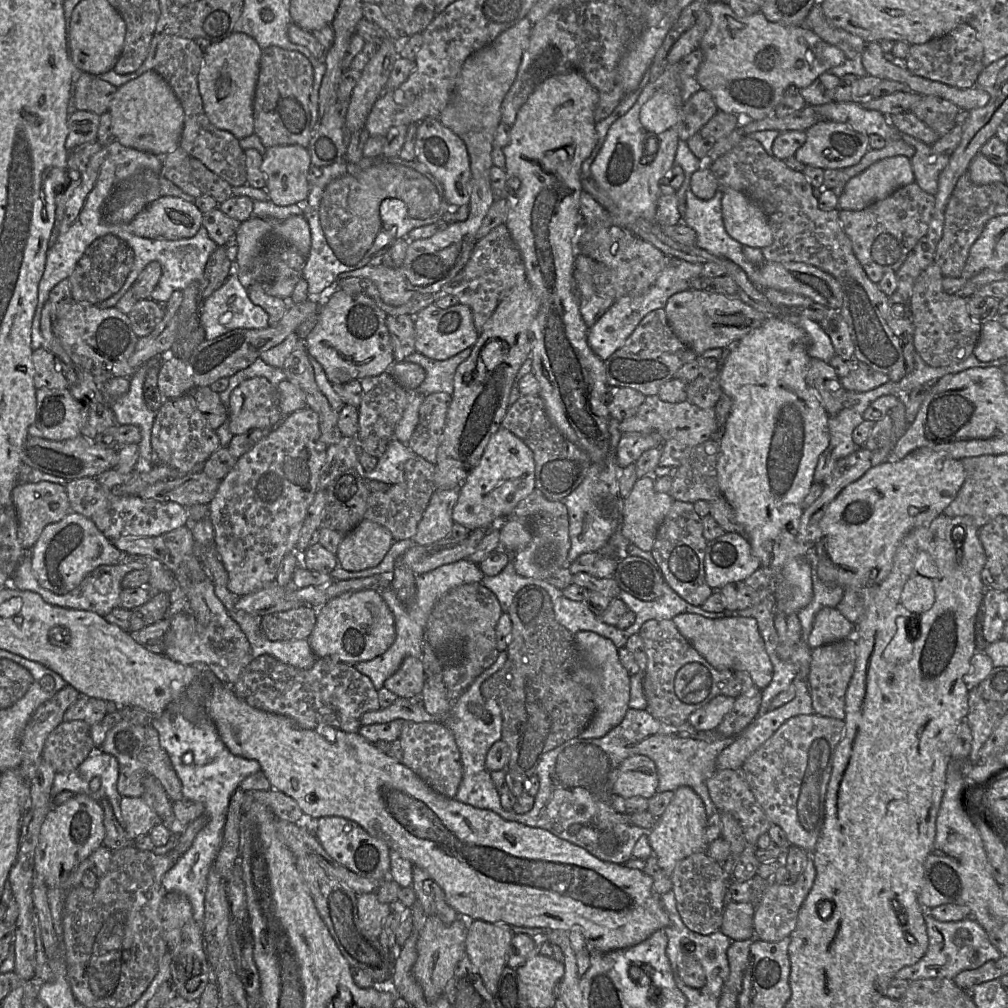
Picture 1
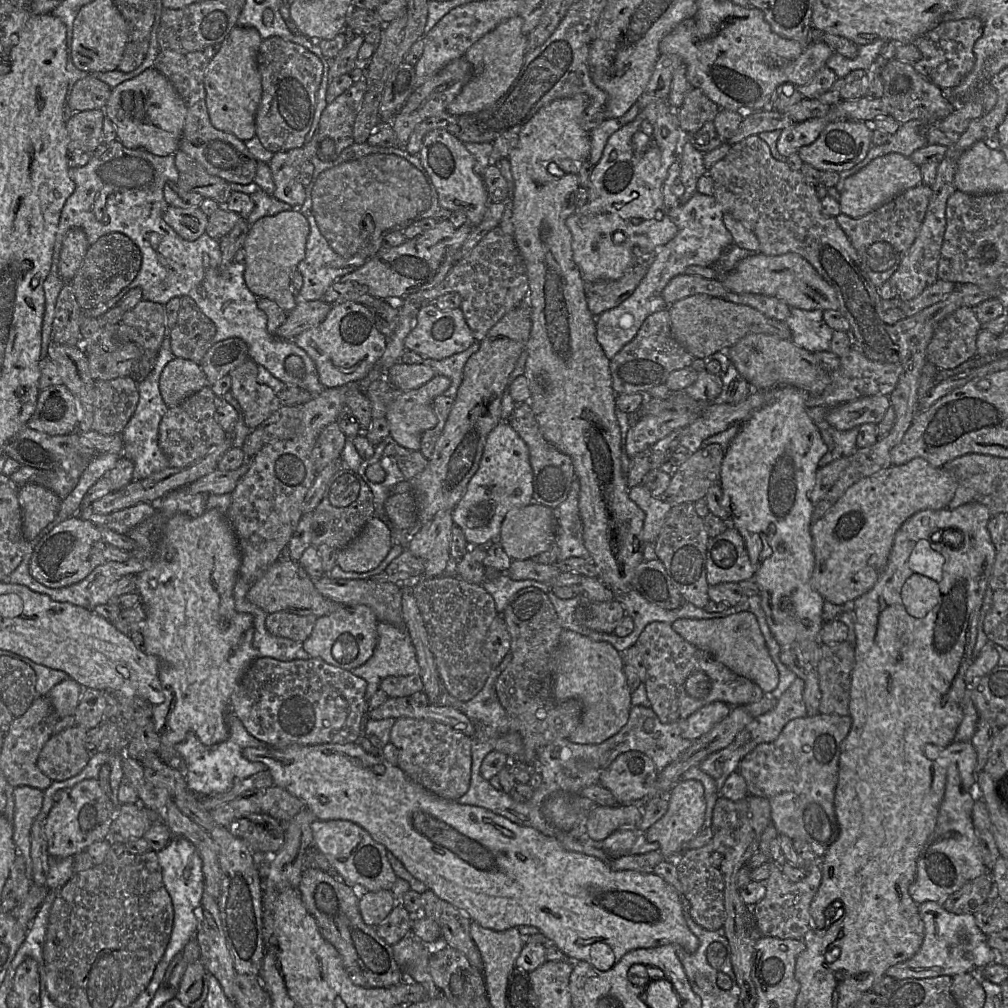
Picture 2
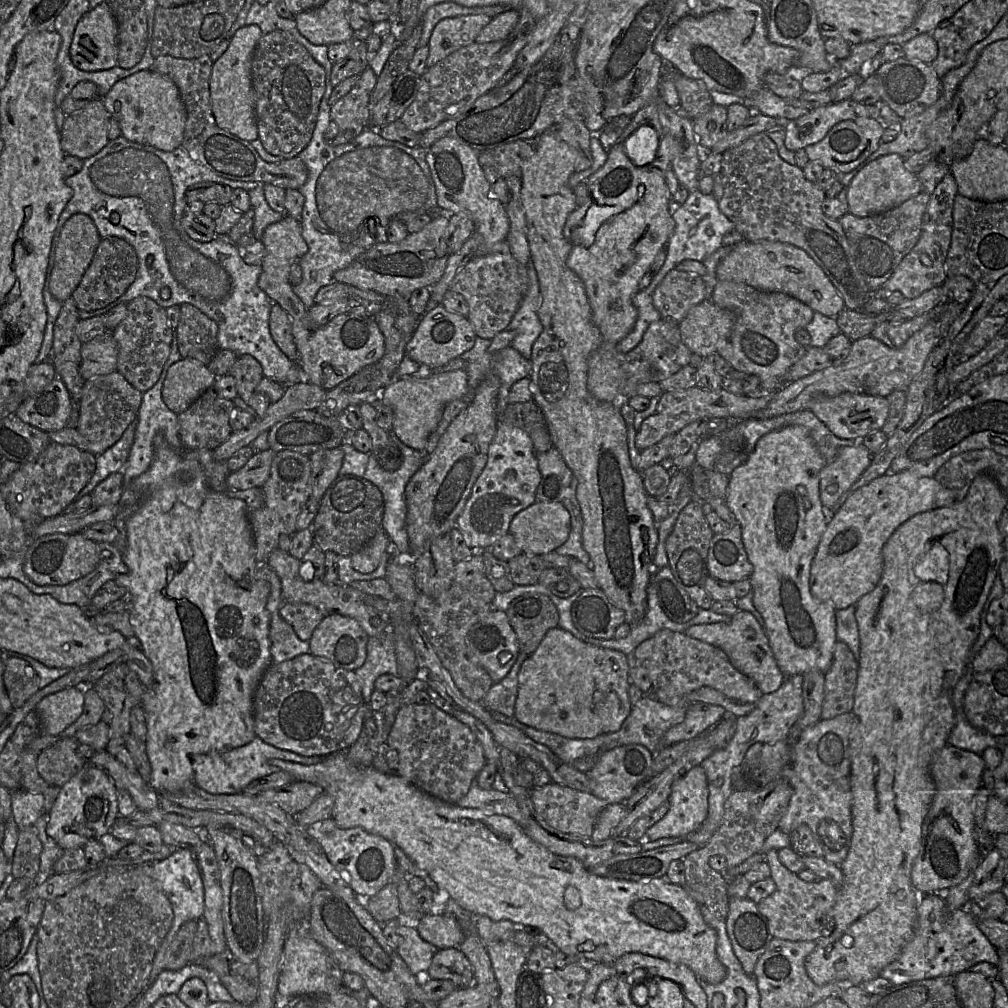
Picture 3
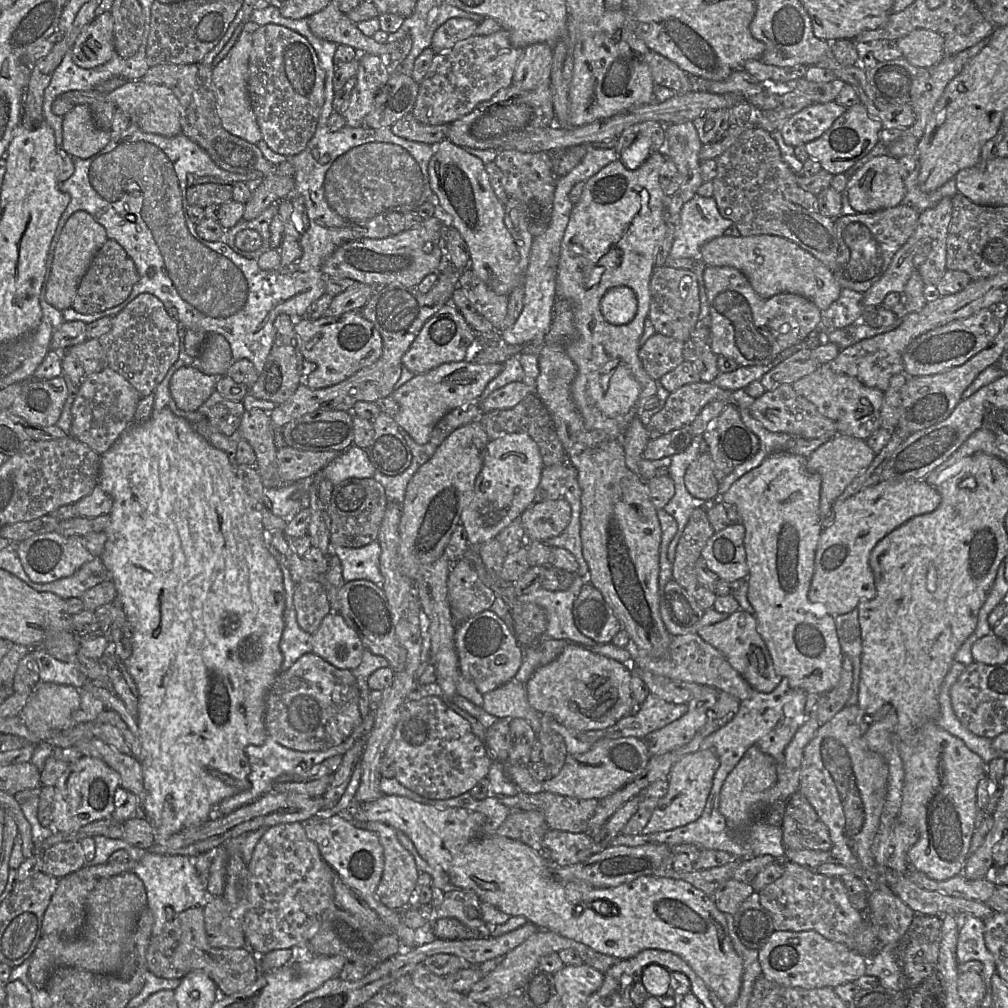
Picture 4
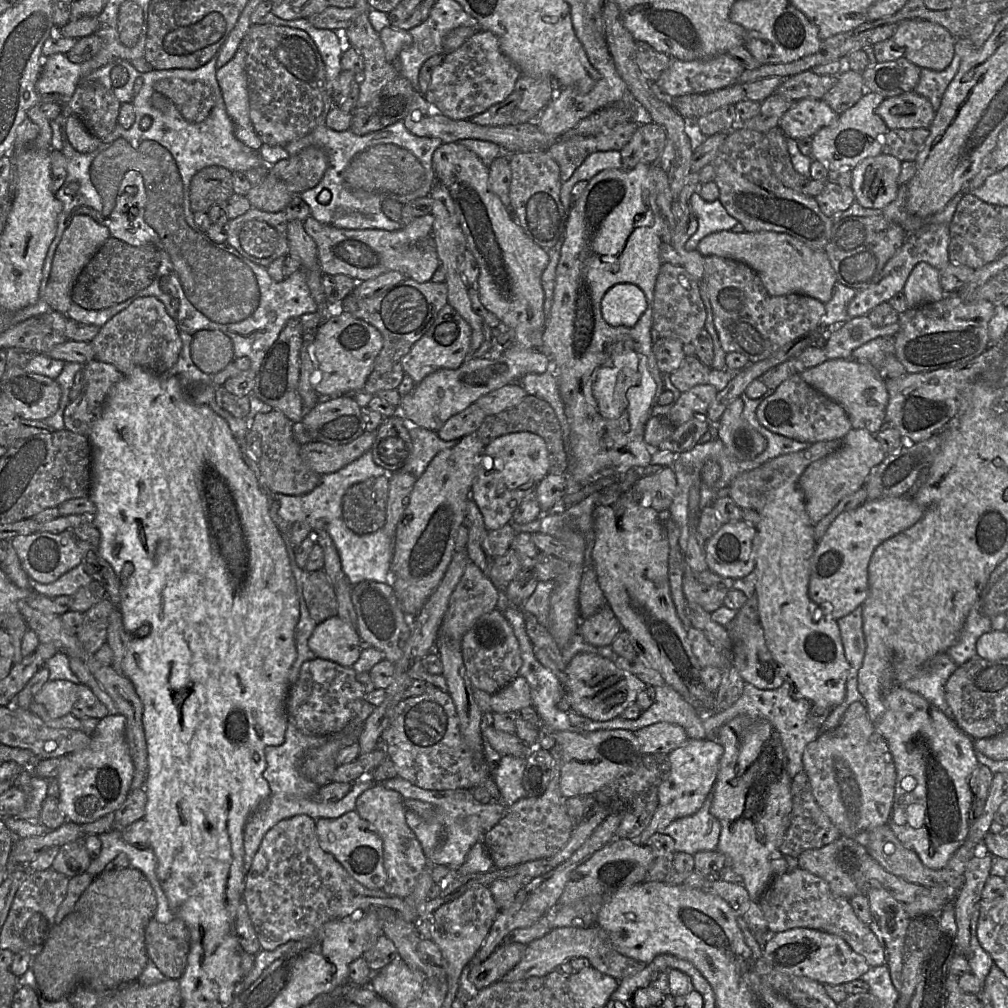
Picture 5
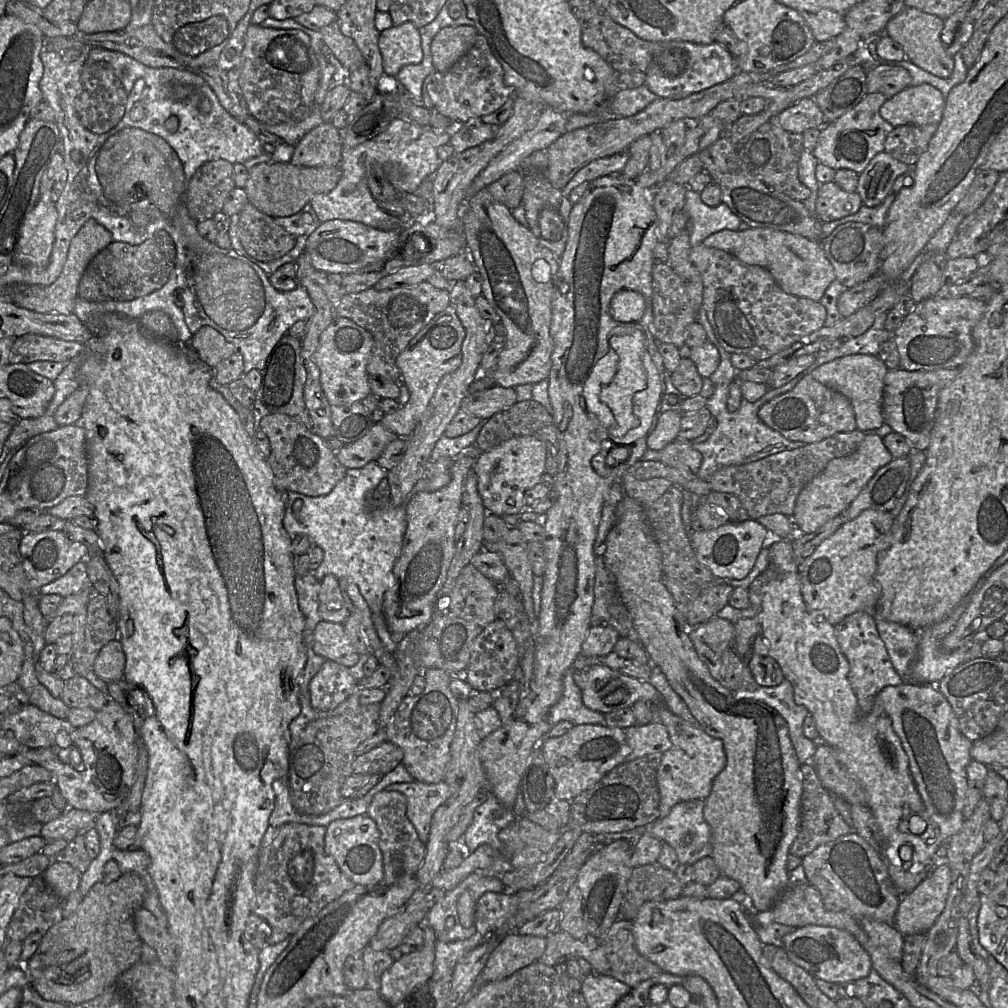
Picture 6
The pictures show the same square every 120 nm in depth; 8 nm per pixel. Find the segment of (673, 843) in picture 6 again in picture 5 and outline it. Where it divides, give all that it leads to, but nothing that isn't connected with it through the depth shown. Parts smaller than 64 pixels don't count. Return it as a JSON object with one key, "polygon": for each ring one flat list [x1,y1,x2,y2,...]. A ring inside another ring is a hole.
{"polygon":[[713,791,694,815,677,819,656,833,671,837,678,853,694,856,699,852,717,850,721,824,710,813,712,798]]}

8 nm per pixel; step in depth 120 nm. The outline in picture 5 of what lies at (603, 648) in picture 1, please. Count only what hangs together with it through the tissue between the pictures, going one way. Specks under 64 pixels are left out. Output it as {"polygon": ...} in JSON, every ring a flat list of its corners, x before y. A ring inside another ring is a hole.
{"polygon":[[593,653,577,654,566,666,565,697,570,708,577,714,594,721,609,721,620,717,622,712,636,701,637,695,647,685,632,673,619,668,612,660]]}

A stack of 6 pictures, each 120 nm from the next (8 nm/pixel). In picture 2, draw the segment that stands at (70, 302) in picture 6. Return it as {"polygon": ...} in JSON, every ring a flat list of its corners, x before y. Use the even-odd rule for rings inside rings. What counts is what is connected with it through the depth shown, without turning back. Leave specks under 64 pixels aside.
{"polygon":[[73,228,65,236,60,251,58,271,66,283,70,283,76,275,89,247,86,233,81,228]]}

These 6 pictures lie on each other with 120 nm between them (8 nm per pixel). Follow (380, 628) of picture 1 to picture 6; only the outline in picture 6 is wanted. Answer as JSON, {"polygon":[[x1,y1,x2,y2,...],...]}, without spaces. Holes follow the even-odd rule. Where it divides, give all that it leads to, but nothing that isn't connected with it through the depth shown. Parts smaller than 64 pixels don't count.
{"polygon":[[324,620,318,622,313,632,312,650,316,655,347,668,354,666,359,660,359,654,341,623]]}

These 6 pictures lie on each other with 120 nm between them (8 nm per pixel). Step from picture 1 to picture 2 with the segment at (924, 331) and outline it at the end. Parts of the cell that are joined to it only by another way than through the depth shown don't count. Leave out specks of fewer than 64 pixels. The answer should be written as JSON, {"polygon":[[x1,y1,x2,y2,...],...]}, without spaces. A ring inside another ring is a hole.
{"polygon":[[961,306,935,329,926,350,927,361,939,370,947,370,974,358,981,328,974,309]]}

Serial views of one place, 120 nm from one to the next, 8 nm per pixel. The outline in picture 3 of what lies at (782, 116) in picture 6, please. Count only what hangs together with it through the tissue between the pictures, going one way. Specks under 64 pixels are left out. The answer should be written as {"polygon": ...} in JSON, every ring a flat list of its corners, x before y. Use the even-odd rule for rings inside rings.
{"polygon":[[851,99,809,110,805,115,783,122,784,145,793,152,822,140,837,123,856,118,879,119,878,105,864,105]]}

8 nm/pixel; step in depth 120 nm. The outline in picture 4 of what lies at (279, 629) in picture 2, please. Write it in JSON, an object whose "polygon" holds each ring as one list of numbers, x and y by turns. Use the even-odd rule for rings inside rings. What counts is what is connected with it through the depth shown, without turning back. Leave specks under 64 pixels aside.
{"polygon":[[323,576,322,579,298,584,293,595,293,604,298,625,303,631,313,635,322,620,332,611]]}

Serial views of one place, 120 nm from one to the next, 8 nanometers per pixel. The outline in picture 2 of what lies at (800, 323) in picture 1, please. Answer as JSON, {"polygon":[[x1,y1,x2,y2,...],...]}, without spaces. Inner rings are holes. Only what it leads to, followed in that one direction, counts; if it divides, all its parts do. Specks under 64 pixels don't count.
{"polygon":[[790,308,790,315,784,321,791,330,791,341,796,346,803,348,811,353,830,351,830,342,833,331,823,320,821,310,803,310]]}

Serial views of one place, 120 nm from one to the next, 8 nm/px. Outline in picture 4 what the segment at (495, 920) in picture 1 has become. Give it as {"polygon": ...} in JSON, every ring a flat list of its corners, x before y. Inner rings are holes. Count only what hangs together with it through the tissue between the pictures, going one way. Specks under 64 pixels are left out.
{"polygon":[[383,795,371,802,353,804,346,811,341,811,338,814,350,821,378,821,393,827,396,831,402,831,411,839,420,856,429,865,431,865,432,867,441,868,448,875,451,887,474,892,482,903,489,903,500,911,508,914,510,917,523,916,528,920,528,922,535,924,540,930,553,931,561,936,573,939,577,942,581,942,599,953,611,955,619,959,632,958,644,950,662,950,673,953,679,956,691,967,691,969,697,974,697,976,702,979,710,994,715,995,724,1005,733,1005,739,997,743,976,743,960,733,948,732,940,729,936,728,916,717,909,711,897,707,896,702,891,694,888,692,885,684,881,668,878,658,878,655,876,644,876,632,882,623,883,619,886,608,888,595,888,584,883,563,882,557,879,554,875,555,865,548,858,543,857,527,844,524,844,518,840,513,840,495,834,486,837,478,837,480,827,485,821,485,816,482,813,463,808,439,809,433,805,416,802,405,796],[577,906,583,907,581,913,576,913]]}

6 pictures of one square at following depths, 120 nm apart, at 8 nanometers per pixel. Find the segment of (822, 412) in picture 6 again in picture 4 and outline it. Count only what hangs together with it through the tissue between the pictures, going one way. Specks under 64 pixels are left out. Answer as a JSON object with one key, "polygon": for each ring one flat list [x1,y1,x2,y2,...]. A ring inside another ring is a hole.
{"polygon":[[791,384,780,385,756,398,750,406,750,414,771,432,787,433,806,439,831,439,838,435,836,423,822,415,813,403,798,395]]}

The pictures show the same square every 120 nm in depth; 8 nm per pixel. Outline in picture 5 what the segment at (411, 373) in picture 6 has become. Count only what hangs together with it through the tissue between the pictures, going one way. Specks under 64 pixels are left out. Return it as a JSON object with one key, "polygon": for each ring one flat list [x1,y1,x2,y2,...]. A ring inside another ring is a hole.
{"polygon":[[449,304,438,313,428,331,417,340,410,351,402,357,401,365,404,373,409,375,415,385,427,375,440,369,457,369,466,360,471,344,471,327]]}

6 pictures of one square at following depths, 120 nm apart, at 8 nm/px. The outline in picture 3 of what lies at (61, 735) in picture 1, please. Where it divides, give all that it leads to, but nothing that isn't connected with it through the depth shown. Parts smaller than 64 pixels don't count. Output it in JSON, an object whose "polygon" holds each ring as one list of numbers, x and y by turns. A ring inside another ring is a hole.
{"polygon":[[74,736,64,737,38,754,38,772,49,785,62,787,88,763,89,760,78,754,78,745,79,742]]}

